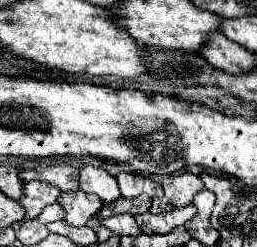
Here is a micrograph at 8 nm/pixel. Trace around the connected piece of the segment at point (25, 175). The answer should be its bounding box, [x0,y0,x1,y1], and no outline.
[19,165,79,191]

